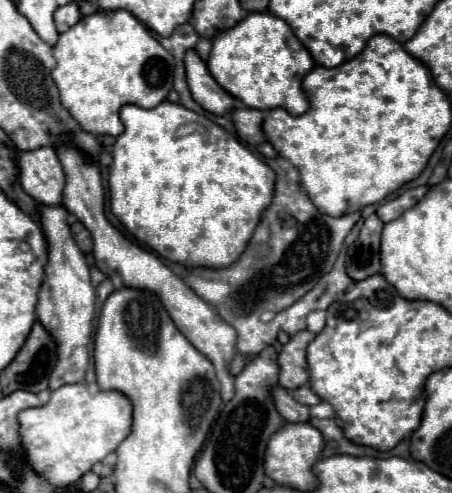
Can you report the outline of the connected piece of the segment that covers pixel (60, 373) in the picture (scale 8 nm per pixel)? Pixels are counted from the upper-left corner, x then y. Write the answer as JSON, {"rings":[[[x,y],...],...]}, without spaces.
{"rings":[[[41,206],[41,224],[43,232],[49,238],[49,262],[45,268],[45,280],[39,292],[37,318],[43,328],[57,340],[57,364],[53,376],[49,378],[49,390],[57,390],[65,384],[77,384],[85,380],[89,366],[89,342],[93,332],[93,314],[95,314],[95,288],[91,290],[89,266],[85,256],[77,248],[69,226],[67,210],[61,206]]]}

